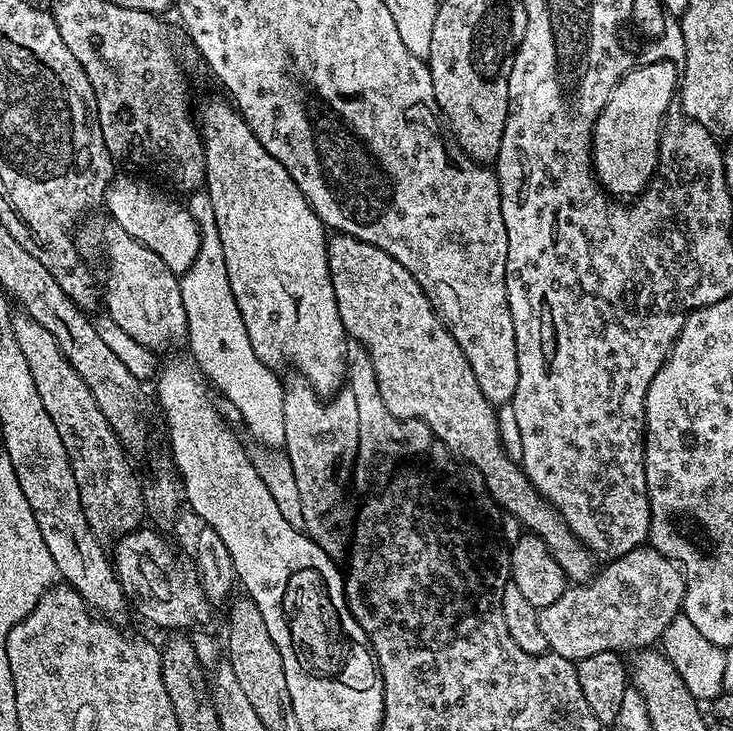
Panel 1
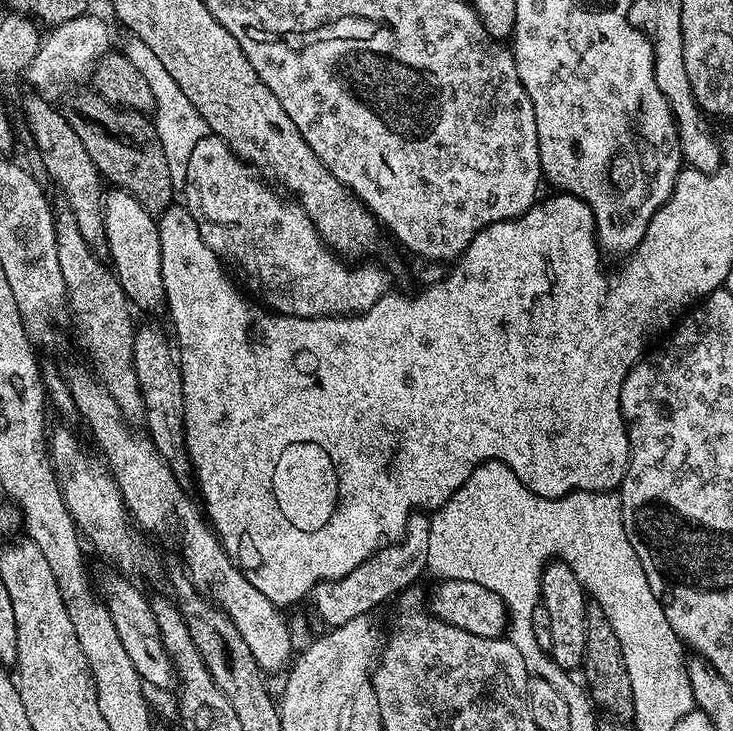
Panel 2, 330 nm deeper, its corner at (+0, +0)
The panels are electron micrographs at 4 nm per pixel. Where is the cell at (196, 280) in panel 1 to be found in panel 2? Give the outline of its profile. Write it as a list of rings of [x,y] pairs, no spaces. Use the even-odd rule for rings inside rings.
[[[132,38],[127,46],[124,46],[125,55],[134,63],[138,72],[150,85],[150,90],[154,93],[154,123],[158,130],[158,138],[162,138],[162,150],[166,150],[166,166],[170,166],[170,178],[173,185],[182,186],[186,182],[186,166],[190,162],[190,154],[194,151],[194,146],[202,142],[202,138],[209,135],[206,122],[202,114],[186,97],[178,82],[168,73],[166,66],[159,61],[154,50],[146,46],[141,40]]]

